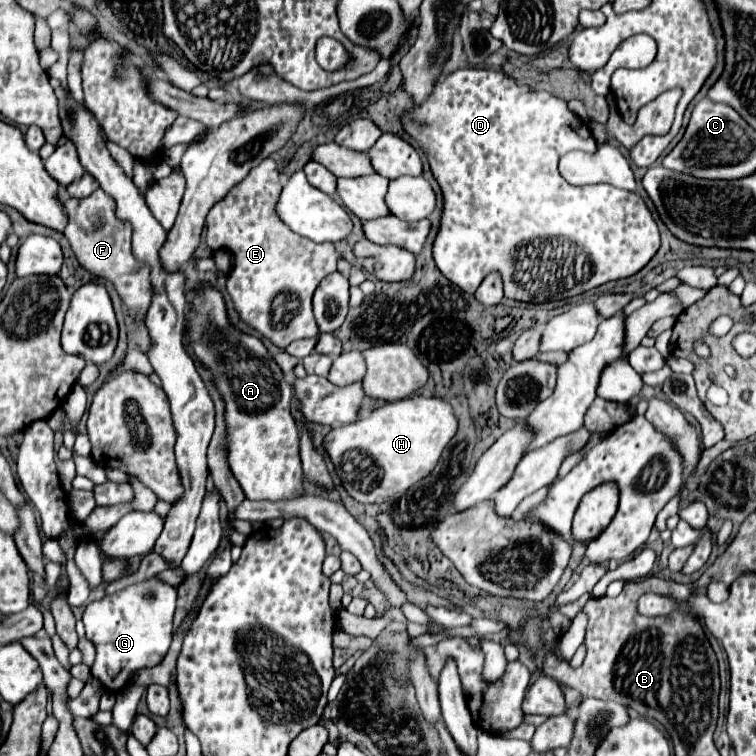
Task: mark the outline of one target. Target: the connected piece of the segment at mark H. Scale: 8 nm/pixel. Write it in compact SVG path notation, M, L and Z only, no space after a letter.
M415 395L385 403L371 417L329 431L325 449L345 491L359 503L375 503L377 497L391 497L425 479L435 469L455 433L457 417L447 401Z

